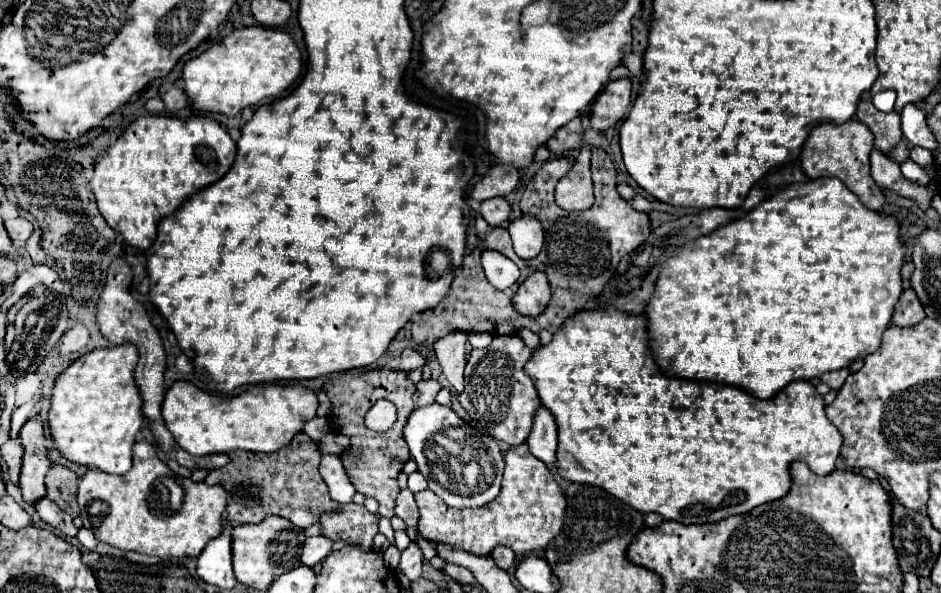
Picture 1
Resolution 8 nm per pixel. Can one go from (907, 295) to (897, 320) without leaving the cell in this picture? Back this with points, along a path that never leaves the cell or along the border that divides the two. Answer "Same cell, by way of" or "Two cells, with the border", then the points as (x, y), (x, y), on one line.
Same cell, by way of (897, 318)

